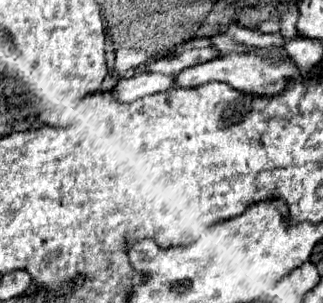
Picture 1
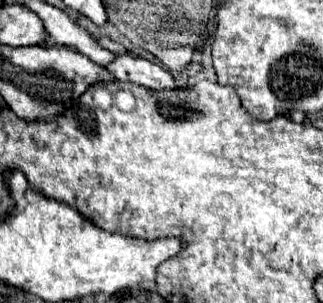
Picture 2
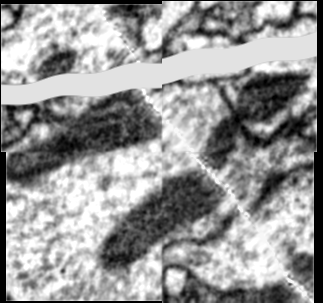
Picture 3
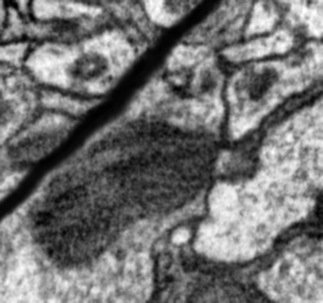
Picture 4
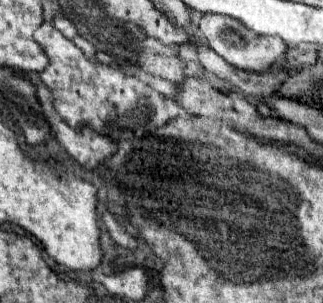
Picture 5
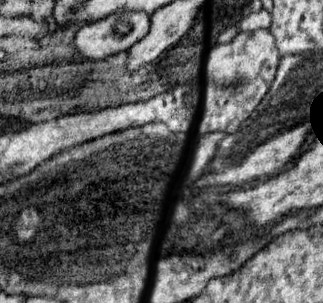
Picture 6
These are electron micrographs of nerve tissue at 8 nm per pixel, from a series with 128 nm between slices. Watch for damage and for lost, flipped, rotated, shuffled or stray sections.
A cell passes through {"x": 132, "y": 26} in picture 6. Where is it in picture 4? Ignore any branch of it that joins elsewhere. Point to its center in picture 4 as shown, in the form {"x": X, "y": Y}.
{"x": 105, "y": 63}

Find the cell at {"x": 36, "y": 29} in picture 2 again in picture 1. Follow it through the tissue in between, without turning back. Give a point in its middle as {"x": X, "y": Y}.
{"x": 319, "y": 18}

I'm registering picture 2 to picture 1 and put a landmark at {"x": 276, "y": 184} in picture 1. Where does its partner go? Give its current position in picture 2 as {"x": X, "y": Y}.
{"x": 40, "y": 182}

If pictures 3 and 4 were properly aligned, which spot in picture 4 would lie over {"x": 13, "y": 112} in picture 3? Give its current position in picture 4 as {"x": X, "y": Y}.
{"x": 13, "y": 100}

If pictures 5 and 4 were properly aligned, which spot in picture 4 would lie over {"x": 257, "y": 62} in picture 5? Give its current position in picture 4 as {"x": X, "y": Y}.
{"x": 79, "y": 77}

